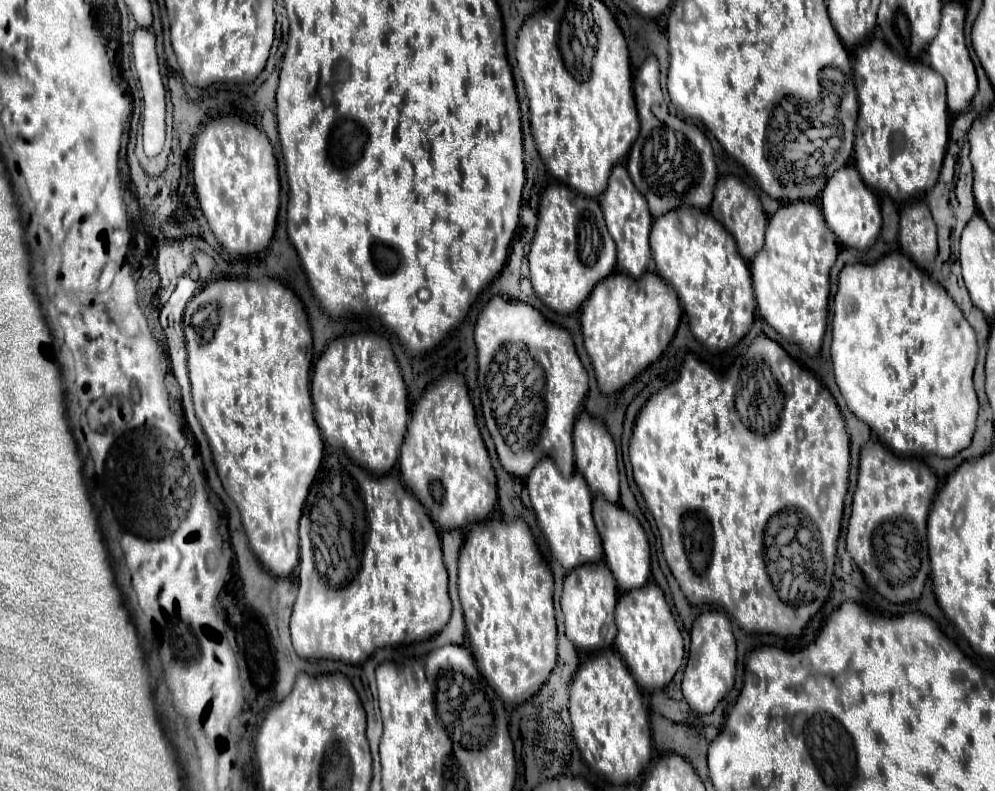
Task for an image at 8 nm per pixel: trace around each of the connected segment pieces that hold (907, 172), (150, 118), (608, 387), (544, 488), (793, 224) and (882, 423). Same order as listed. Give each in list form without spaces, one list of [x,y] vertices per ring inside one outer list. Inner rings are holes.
[[[881,38],[857,48],[853,70],[857,96],[861,98],[855,130],[855,168],[863,182],[875,192],[889,194],[895,202],[933,188],[949,138],[943,78],[929,64],[919,66],[895,54]]]
[[[149,28],[135,30],[135,34],[133,34],[133,62],[135,62],[135,70],[137,70],[141,92],[143,92],[141,122],[143,122],[143,150],[147,156],[157,156],[165,144],[165,86],[163,86],[163,78],[159,72],[159,60],[157,60],[155,46],[157,46],[157,40],[155,40],[153,30],[149,30]]]
[[[615,272],[587,298],[581,310],[581,330],[585,350],[593,362],[599,388],[605,394],[627,386],[641,370],[655,362],[671,342],[681,320],[681,306],[675,290],[655,272],[643,274],[639,280]]]
[[[543,456],[527,476],[525,484],[531,496],[533,510],[537,514],[539,528],[543,530],[551,546],[551,554],[563,564],[565,570],[573,570],[575,566],[603,558],[601,538],[591,516],[591,490],[583,474],[575,470],[569,478],[565,478],[553,460],[549,456]]]
[[[791,202],[771,216],[765,246],[751,262],[753,290],[761,318],[785,340],[799,344],[809,356],[819,352],[825,336],[829,270],[837,254],[835,234],[823,222],[821,210],[813,202]]]
[[[889,252],[873,264],[847,264],[837,278],[833,306],[831,360],[835,382],[849,410],[871,426],[881,442],[897,454],[937,454],[953,458],[971,444],[977,418],[973,370],[977,362],[975,330],[949,292],[903,252]]]

